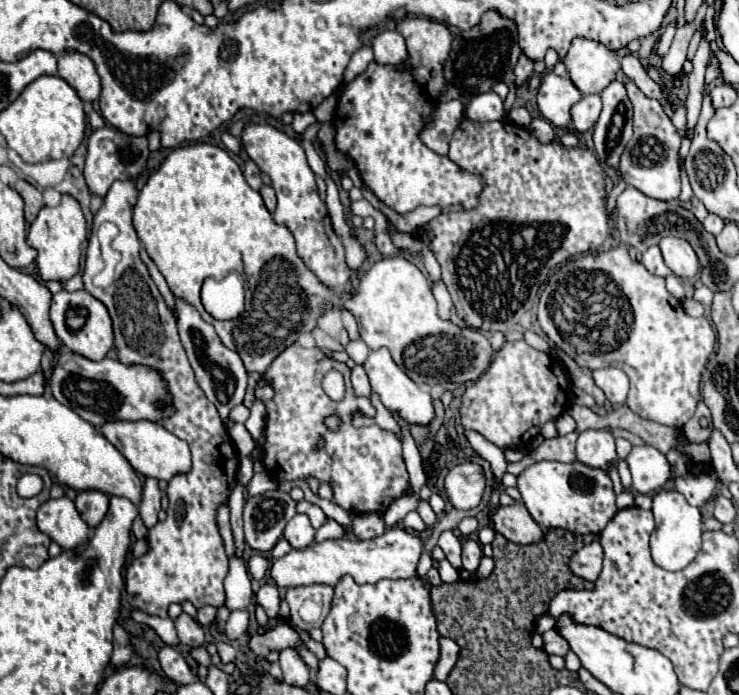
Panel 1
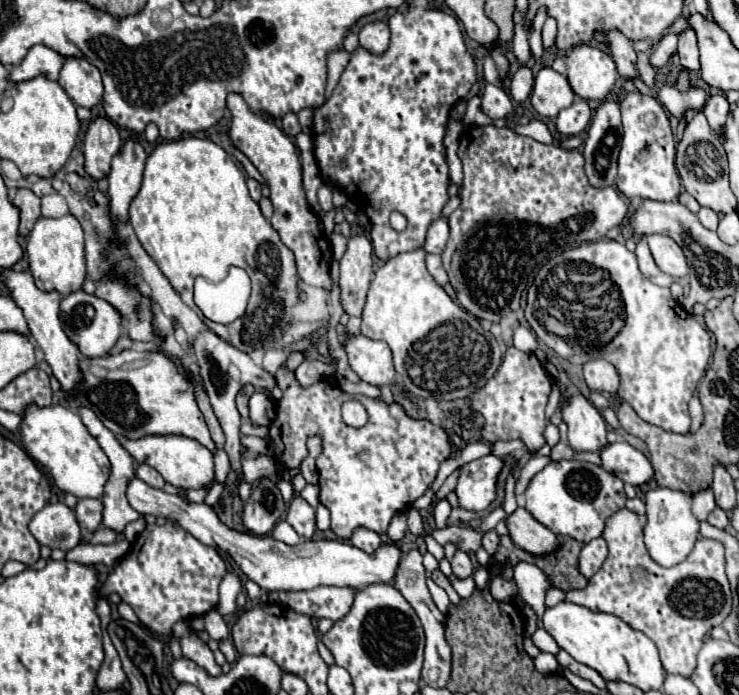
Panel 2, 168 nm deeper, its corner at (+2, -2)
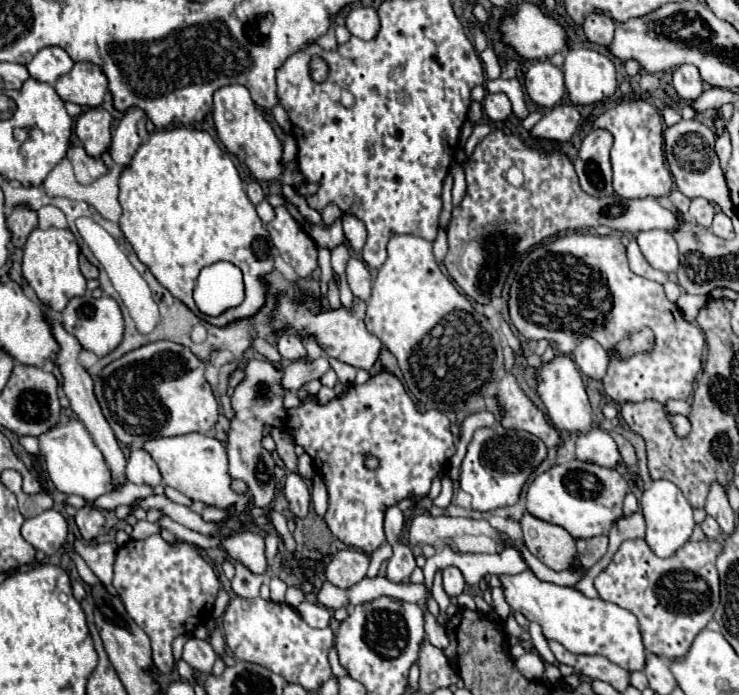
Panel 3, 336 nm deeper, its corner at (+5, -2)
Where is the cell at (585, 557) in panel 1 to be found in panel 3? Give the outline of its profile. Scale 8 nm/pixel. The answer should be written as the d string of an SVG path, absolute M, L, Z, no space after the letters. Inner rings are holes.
M597 535L591 539L579 539L577 541L579 561L583 567L593 567L605 553L607 553L607 535Z

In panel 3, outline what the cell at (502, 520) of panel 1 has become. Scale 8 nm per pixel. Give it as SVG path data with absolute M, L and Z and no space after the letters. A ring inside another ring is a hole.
M531 513L523 515L521 527L523 527L523 539L527 549L543 565L547 565L553 571L565 571L573 567L577 559L575 539L565 529L561 529L559 525L541 521Z

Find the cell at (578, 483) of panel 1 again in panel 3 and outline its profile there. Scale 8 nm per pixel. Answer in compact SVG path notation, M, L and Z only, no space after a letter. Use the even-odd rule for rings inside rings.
M573 459L535 477L527 491L527 511L537 519L567 529L575 539L587 539L609 533L613 523L621 517L627 491L629 483L617 469Z

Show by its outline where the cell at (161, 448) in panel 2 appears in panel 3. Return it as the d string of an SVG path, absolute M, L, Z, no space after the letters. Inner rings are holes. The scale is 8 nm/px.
M187 433L179 437L157 437L145 443L145 449L159 465L163 485L175 487L183 495L187 495L191 501L201 501L209 507L217 507L227 511L225 521L239 519L251 505L249 495L235 493L231 487L231 475L229 475L229 459L225 445L215 439L213 435L201 435L201 433Z

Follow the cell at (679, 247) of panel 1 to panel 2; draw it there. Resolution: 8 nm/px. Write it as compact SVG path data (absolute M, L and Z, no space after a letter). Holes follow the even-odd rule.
M650 235L646 237L650 251L654 255L654 261L658 263L658 267L672 275L672 277L684 277L688 275L688 263L684 257L684 251L680 249L680 245L666 237L666 235Z

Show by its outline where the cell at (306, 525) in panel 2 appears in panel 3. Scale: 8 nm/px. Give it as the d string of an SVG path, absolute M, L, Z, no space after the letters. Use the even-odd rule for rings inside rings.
M287 473L285 487L283 487L285 499L291 505L291 511L295 517L305 517L311 505L311 493L307 481L299 473Z

